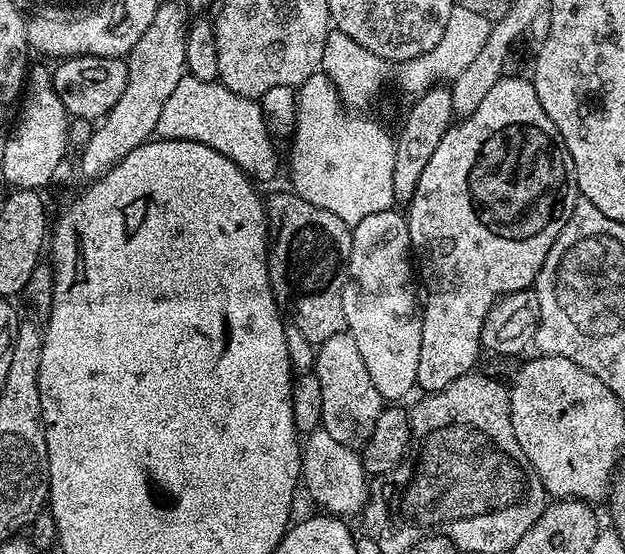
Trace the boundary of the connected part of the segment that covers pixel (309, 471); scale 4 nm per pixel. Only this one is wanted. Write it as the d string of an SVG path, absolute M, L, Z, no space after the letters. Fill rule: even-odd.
M324 427L307 433L300 453L300 475L303 487L311 497L313 505L325 513L349 518L363 513L368 503L370 477L360 461L360 452L350 446L342 446L331 434L326 434ZM306 486L306 487L305 487Z

